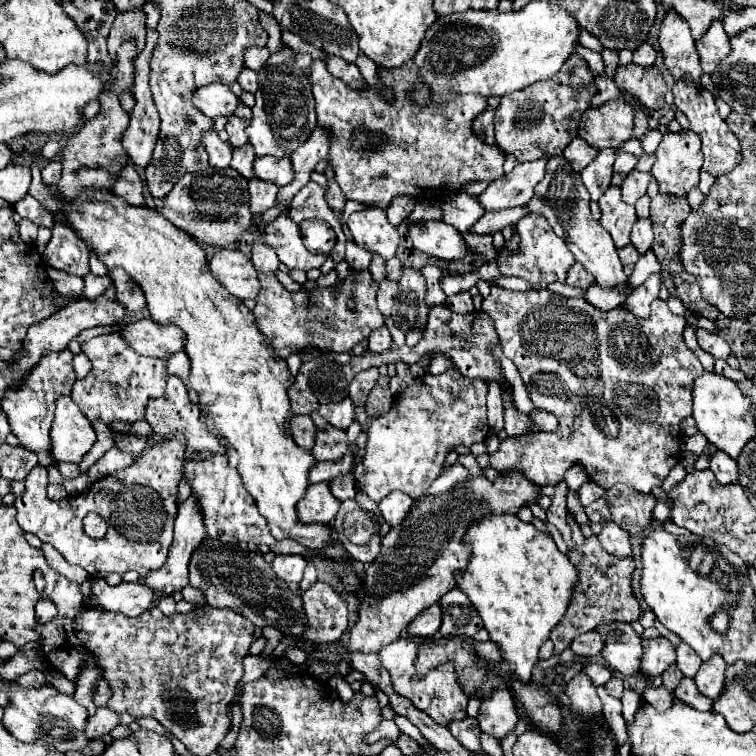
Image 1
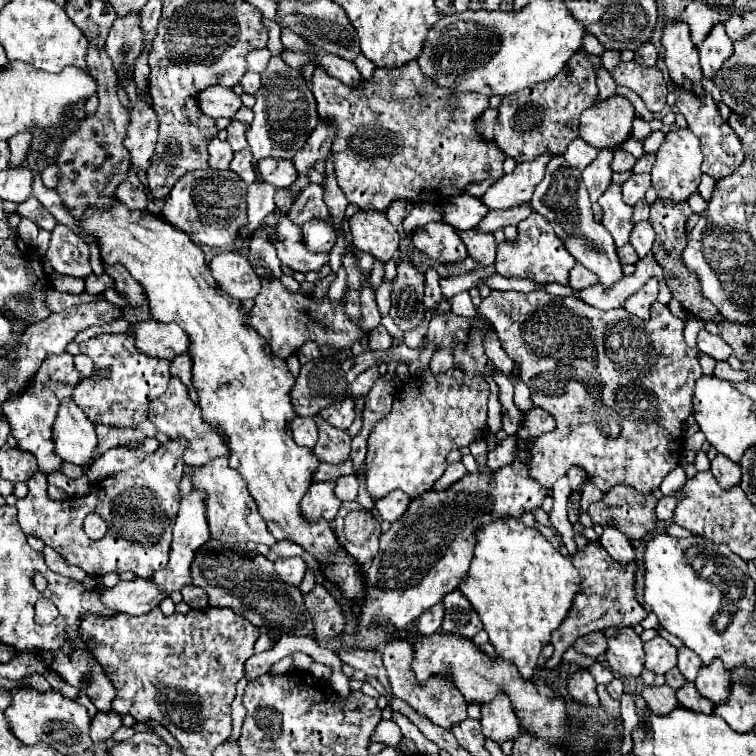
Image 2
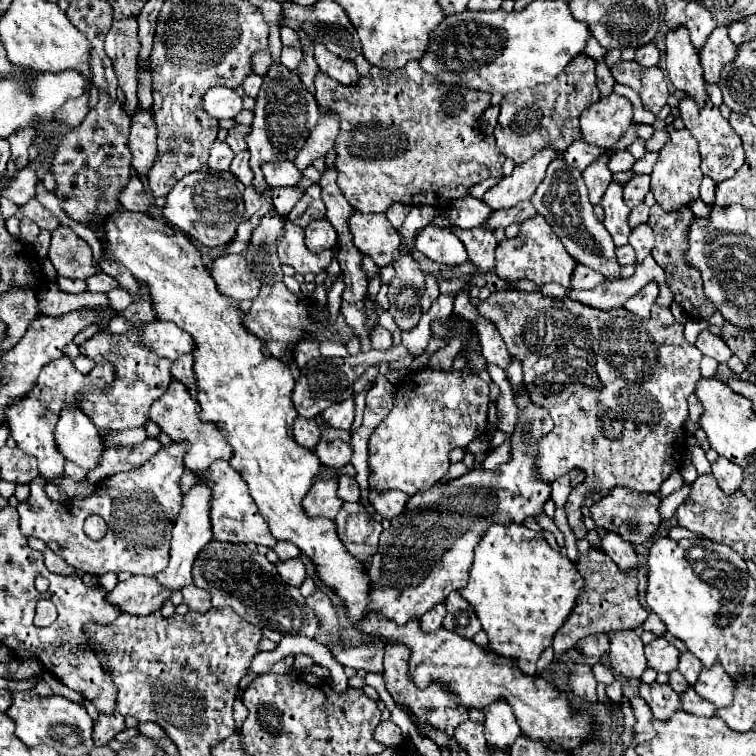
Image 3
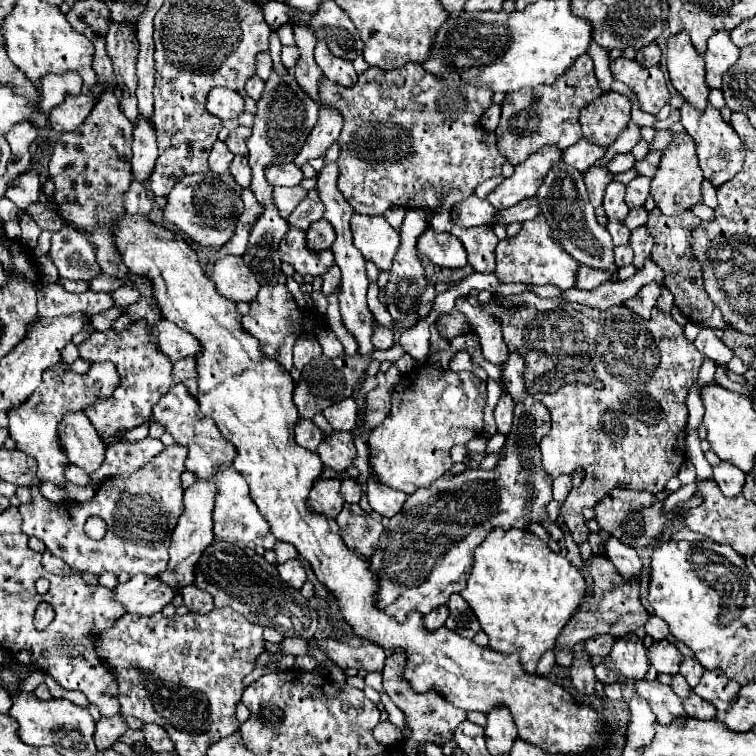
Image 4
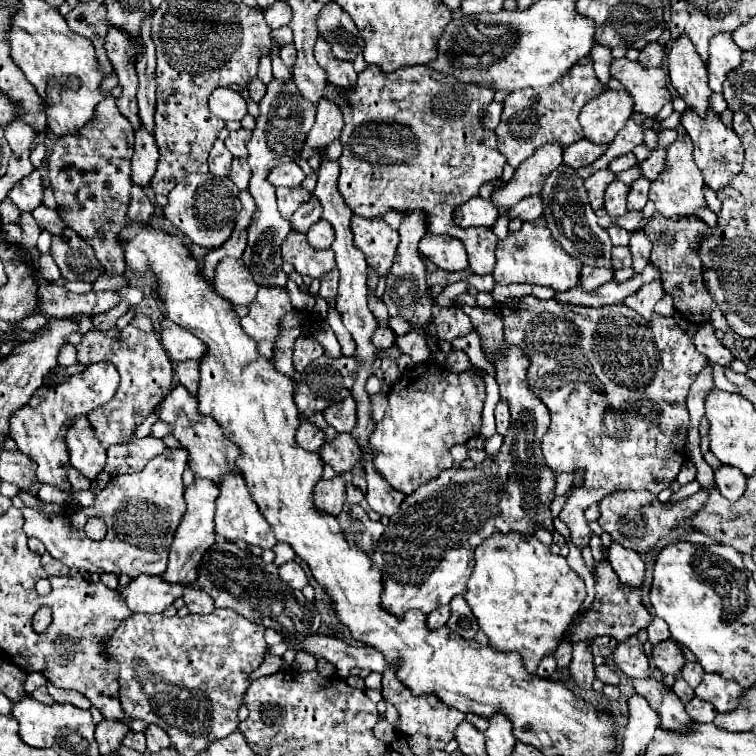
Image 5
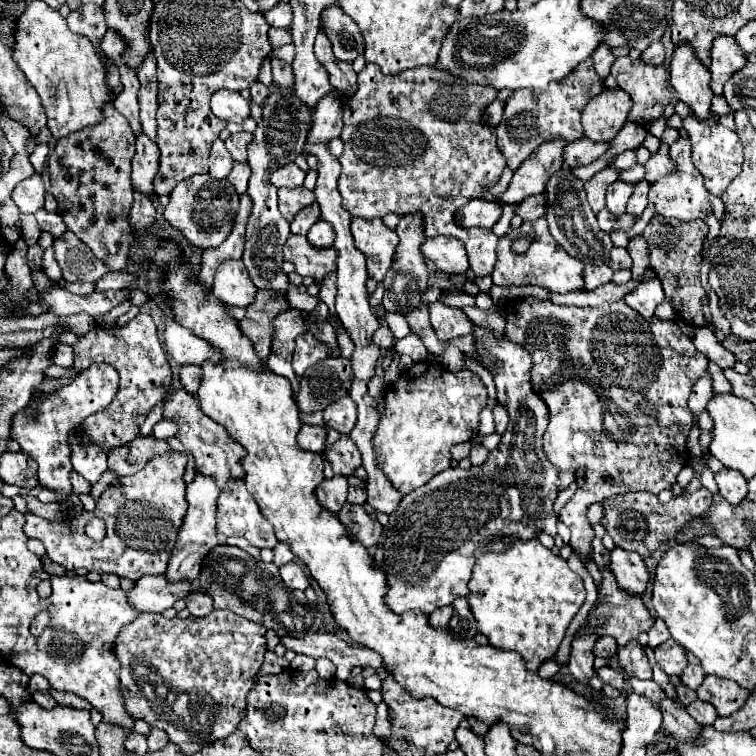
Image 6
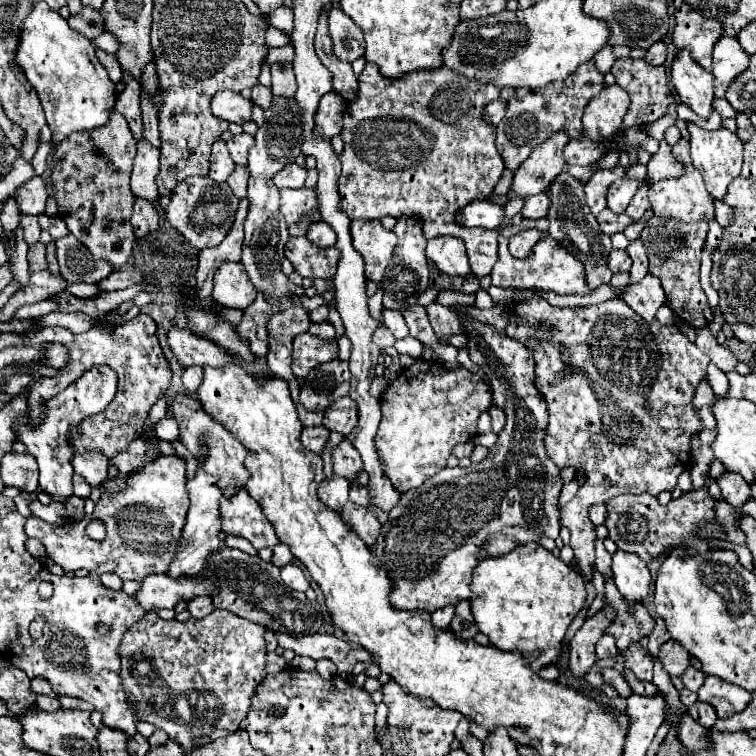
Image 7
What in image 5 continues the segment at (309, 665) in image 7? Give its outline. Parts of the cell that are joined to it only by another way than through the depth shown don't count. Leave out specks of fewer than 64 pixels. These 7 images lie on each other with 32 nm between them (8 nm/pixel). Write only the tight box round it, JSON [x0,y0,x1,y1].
[292,652,317,672]

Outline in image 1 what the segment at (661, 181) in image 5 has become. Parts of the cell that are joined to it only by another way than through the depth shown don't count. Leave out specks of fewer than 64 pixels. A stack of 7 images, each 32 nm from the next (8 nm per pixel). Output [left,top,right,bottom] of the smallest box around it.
[652,130,702,196]

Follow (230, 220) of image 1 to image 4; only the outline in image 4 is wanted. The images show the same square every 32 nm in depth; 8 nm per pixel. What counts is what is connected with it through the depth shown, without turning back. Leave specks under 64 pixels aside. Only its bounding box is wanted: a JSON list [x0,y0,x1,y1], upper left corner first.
[164,172,244,248]

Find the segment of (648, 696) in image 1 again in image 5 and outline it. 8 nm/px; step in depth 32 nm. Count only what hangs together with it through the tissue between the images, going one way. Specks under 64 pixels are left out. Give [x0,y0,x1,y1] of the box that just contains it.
[634,678,692,732]

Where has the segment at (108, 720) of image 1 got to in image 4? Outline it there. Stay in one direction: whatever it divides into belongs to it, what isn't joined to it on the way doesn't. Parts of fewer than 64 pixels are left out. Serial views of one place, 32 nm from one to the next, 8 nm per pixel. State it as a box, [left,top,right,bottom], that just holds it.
[94,716,128,750]

